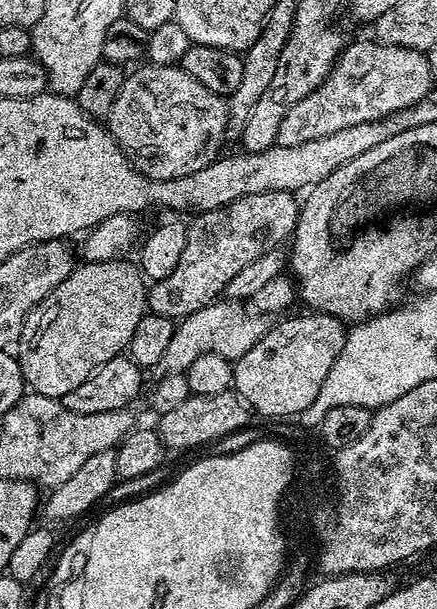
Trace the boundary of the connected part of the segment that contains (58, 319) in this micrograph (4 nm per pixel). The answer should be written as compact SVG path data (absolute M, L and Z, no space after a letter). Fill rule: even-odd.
M128 257L111 259L110 261L98 261L97 263L81 262L79 265L73 266L70 277L66 277L66 281L62 281L62 285L58 285L58 289L54 289L50 292L49 295L28 314L27 319L24 320L24 328L18 340L18 348L20 347L18 360L25 384L37 395L45 395L51 399L63 400L66 393L74 393L74 389L78 389L78 385L82 385L82 381L86 381L91 377L98 368L102 365L106 365L106 361L125 354L130 345L130 337L134 337L134 329L138 325L138 321L142 321L142 317L148 311L148 288L149 284L144 278L143 271L140 270L139 266L137 266L133 260L131 263Z

